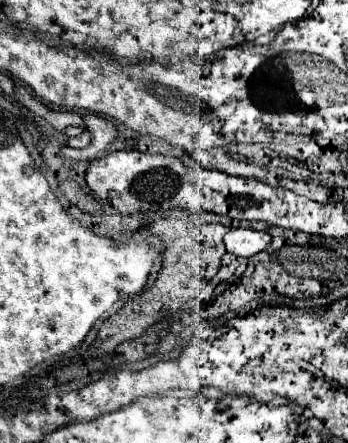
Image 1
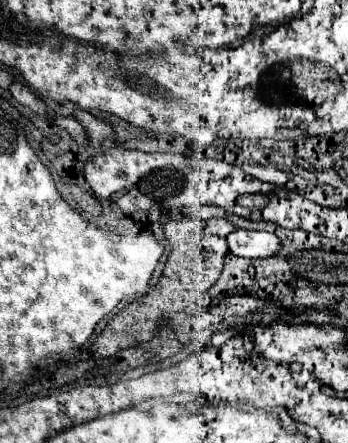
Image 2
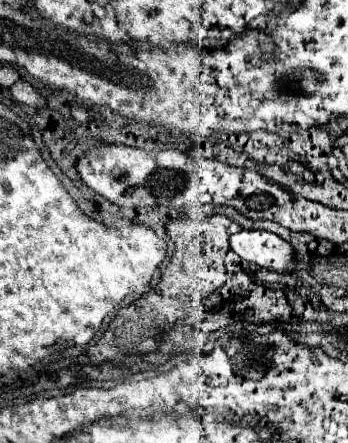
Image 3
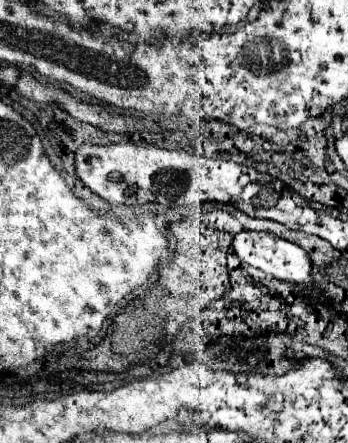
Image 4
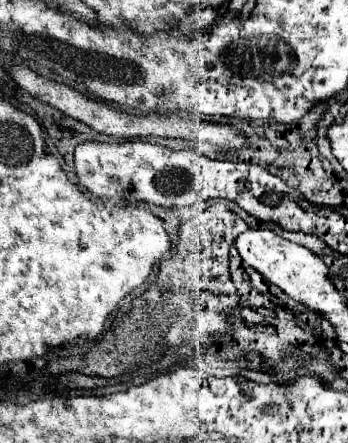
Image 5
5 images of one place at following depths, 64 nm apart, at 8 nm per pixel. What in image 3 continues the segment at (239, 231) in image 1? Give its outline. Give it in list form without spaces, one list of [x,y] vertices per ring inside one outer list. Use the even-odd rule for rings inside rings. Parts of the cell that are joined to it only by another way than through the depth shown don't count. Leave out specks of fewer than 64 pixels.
[[[242,230],[230,236],[230,248],[246,262],[254,262],[266,270],[292,274],[298,266],[296,250],[280,236],[266,230]]]

